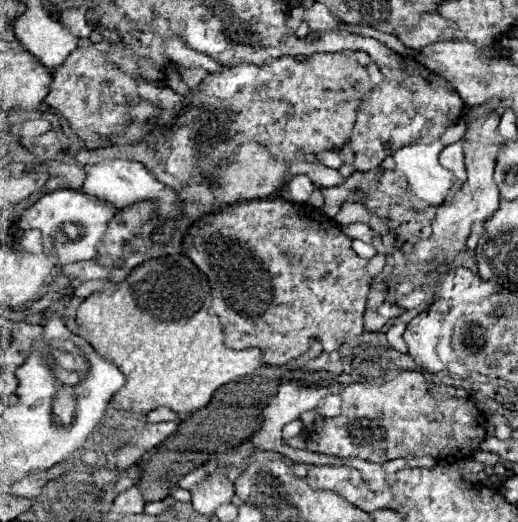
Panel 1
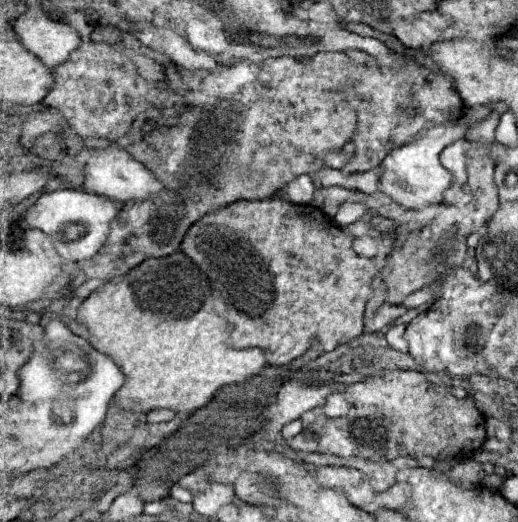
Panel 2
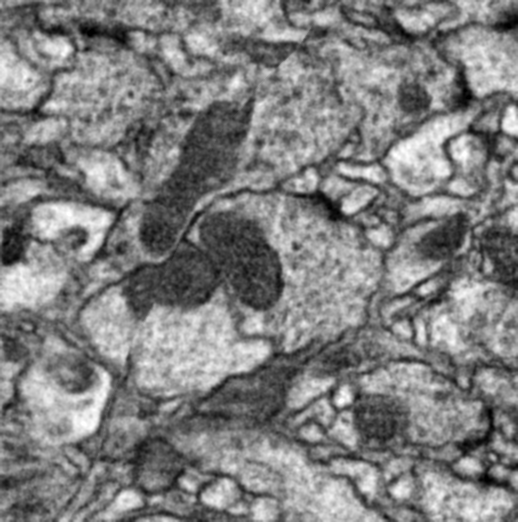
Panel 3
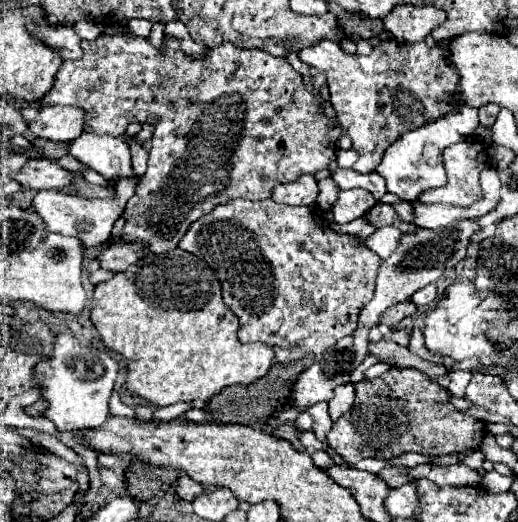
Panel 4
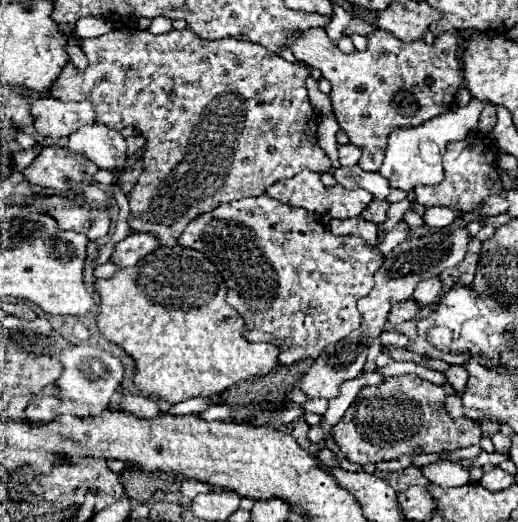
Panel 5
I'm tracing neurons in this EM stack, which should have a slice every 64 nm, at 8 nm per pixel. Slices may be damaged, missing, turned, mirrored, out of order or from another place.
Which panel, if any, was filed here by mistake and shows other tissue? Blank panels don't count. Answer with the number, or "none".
none

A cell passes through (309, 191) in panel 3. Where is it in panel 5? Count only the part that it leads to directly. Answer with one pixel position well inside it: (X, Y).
(305, 190)

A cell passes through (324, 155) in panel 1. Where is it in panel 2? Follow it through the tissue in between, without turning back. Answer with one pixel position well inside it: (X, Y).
(334, 160)

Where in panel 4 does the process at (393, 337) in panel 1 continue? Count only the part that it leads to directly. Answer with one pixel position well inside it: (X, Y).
(400, 337)

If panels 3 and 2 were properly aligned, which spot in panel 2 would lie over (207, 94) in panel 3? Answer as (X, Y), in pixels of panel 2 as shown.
(212, 85)

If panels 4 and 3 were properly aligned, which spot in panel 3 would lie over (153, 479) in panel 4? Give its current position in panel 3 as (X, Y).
(158, 470)

